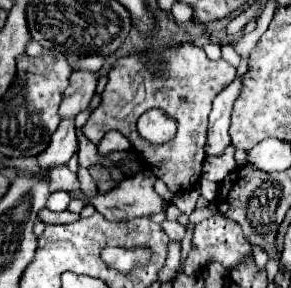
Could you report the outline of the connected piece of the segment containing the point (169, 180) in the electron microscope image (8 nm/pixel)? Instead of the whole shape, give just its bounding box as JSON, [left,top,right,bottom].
[81,43,235,193]

